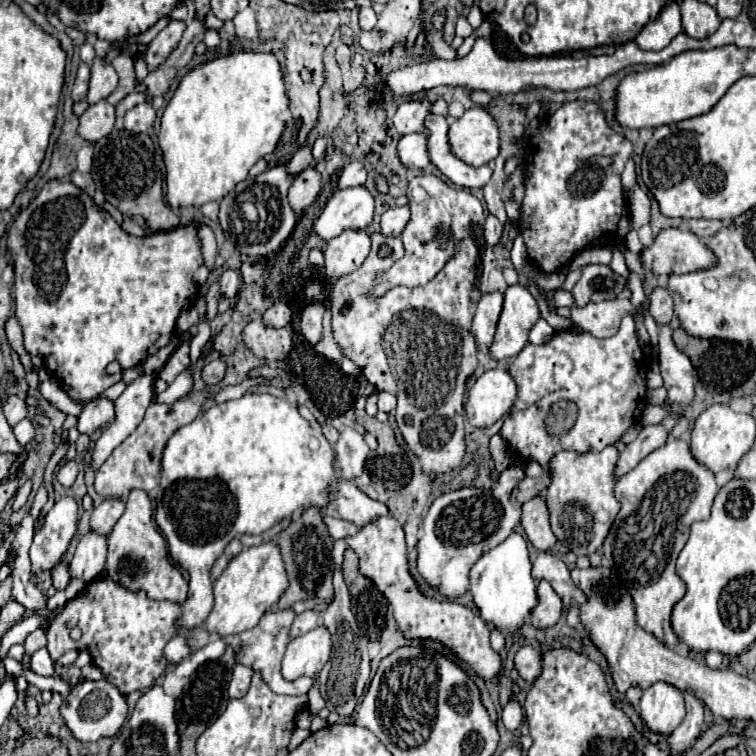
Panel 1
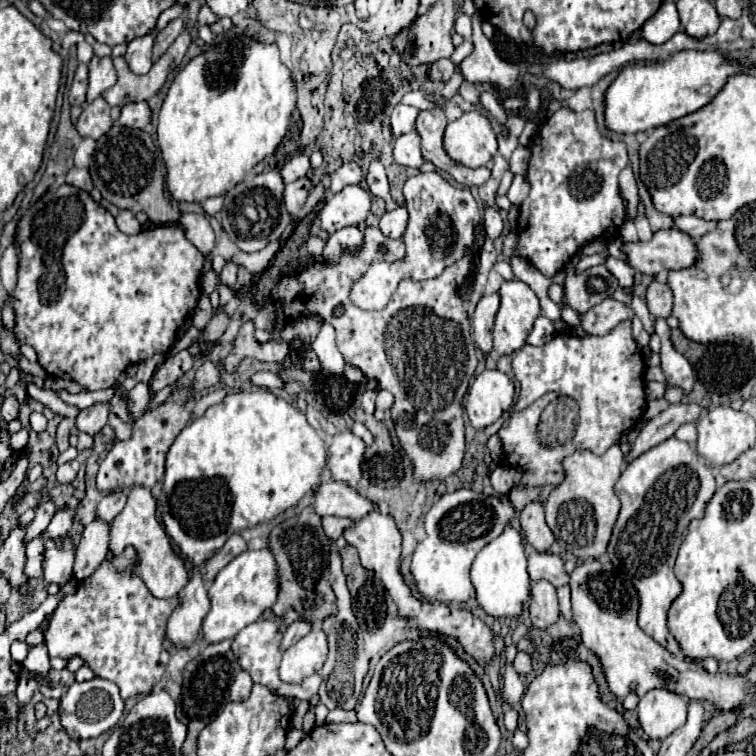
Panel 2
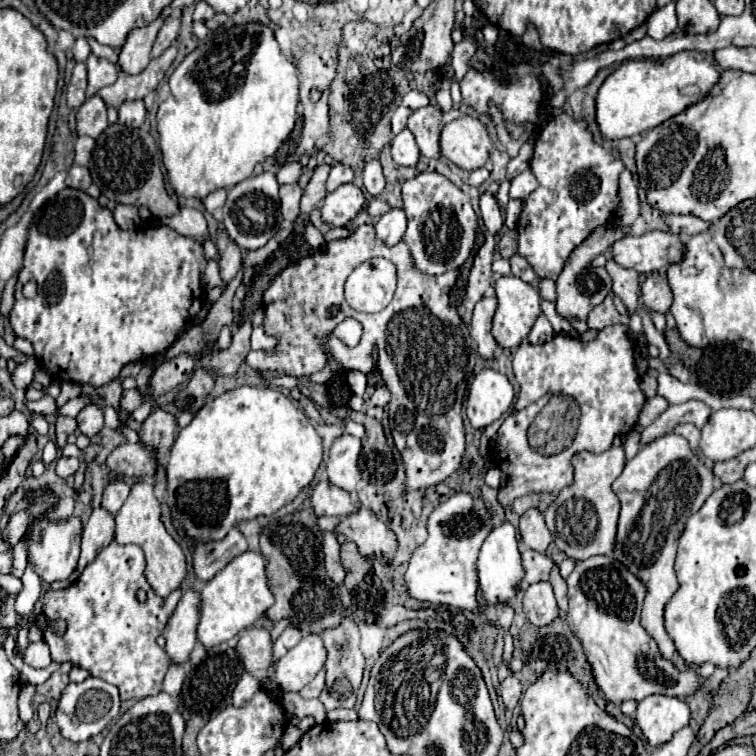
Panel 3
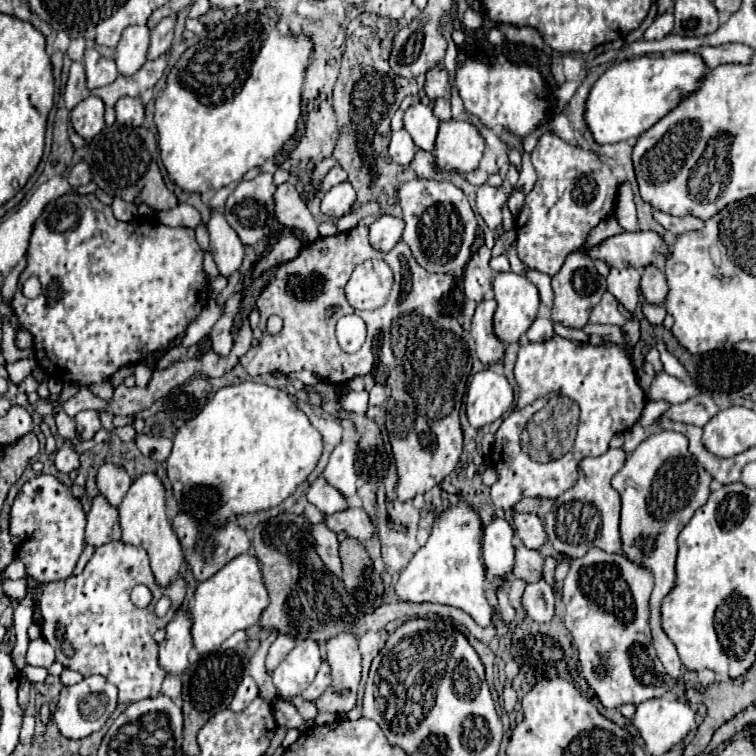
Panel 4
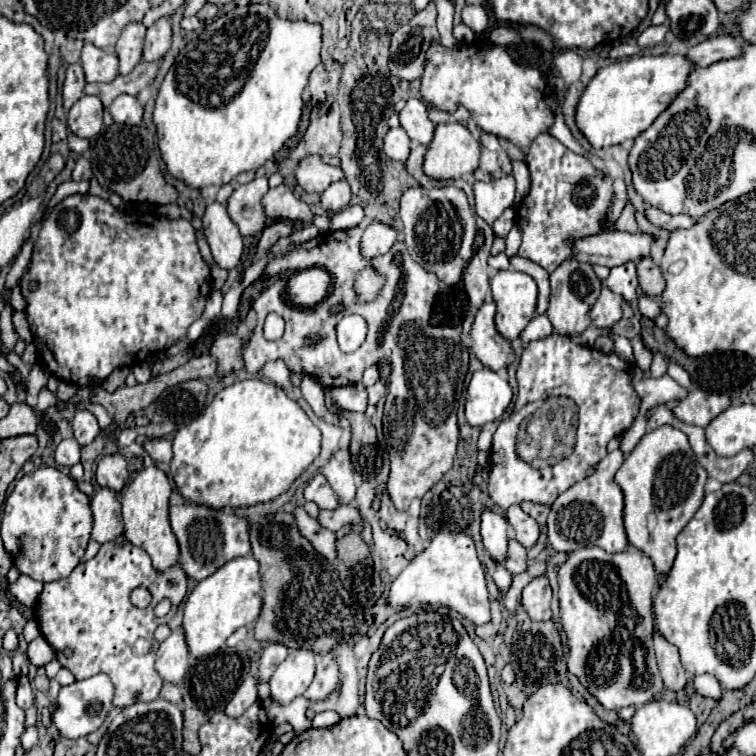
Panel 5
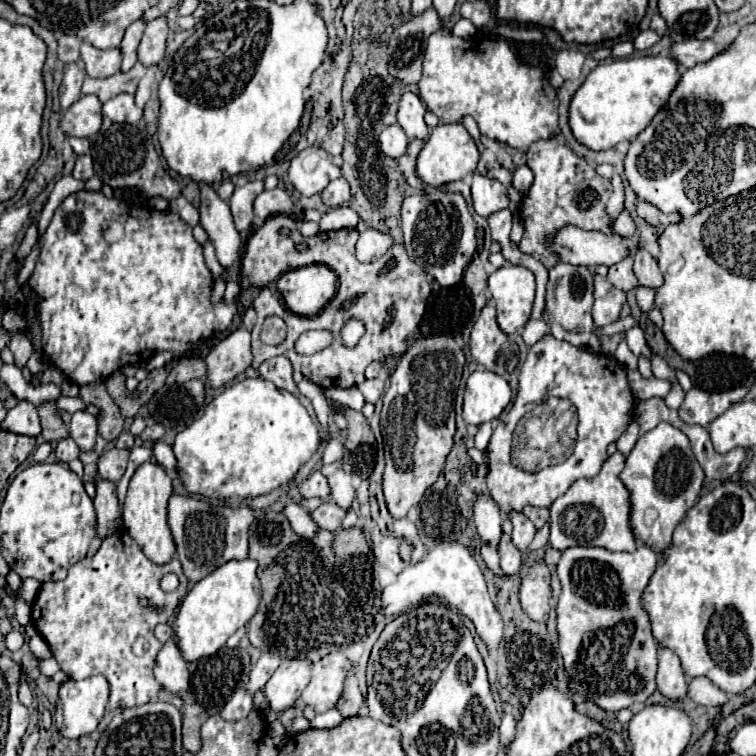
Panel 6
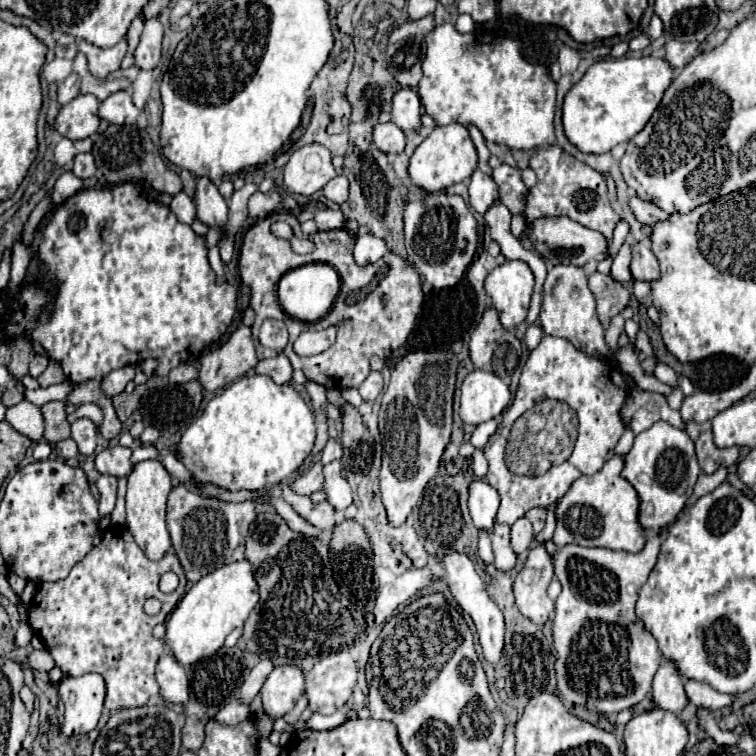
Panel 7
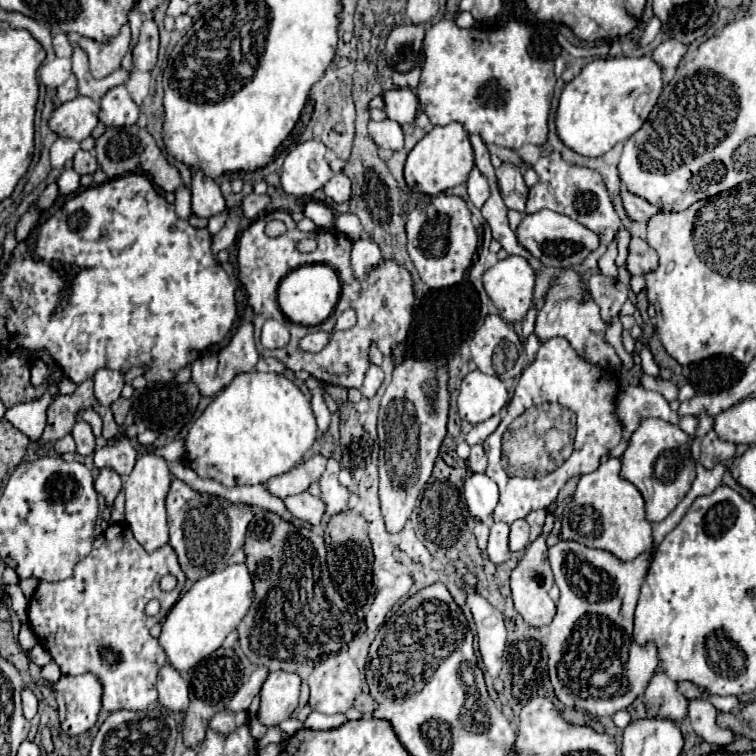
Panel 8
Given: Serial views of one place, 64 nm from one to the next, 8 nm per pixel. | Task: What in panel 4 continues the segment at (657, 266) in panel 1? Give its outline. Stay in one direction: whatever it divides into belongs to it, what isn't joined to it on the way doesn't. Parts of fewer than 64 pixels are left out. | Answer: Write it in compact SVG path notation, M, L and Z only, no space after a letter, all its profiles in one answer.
M622 232L604 240L596 248L588 248L588 256L594 260L604 260L610 268L644 268L652 264L656 252L664 256L670 254L668 246L656 232Z

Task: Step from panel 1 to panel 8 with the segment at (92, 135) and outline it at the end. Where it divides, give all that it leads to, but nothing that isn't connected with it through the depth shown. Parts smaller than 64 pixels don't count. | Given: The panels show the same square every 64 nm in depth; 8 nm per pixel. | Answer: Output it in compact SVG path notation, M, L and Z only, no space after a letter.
M76 96L70 102L60 104L50 116L50 130L62 138L72 138L76 142L88 138L98 124L98 102L86 96Z

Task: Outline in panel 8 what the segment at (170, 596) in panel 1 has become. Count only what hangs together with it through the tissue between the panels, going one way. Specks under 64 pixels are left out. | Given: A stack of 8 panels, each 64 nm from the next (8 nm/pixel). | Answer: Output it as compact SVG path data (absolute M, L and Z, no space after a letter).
M144 454L138 458L132 474L124 480L124 496L126 496L126 522L130 524L136 540L144 546L146 552L154 552L168 542L168 524L166 524L166 508L164 498L170 488L172 476L168 464L158 454Z

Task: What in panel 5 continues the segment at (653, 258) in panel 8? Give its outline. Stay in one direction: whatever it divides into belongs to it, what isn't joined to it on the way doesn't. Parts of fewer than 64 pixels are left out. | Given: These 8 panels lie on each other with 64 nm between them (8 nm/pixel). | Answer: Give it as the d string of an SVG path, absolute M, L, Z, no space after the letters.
M644 256L644 260L638 260L636 268L638 268L638 282L640 282L642 292L658 298L662 294L662 290L666 288L662 270L652 262L650 256Z

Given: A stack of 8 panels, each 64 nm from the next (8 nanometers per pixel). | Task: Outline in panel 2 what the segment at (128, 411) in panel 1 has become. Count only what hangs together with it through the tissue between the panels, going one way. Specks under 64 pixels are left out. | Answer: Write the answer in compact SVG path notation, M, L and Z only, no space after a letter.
M140 382L140 384L136 384L132 390L124 392L124 400L126 400L126 404L128 404L128 408L130 408L134 420L138 420L138 418L144 414L146 404L148 404L148 400L150 400L150 388L148 388L148 384L142 384L142 382Z

